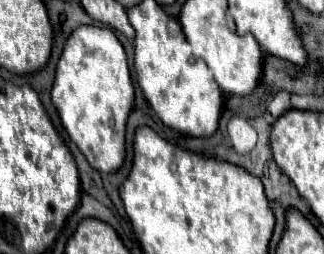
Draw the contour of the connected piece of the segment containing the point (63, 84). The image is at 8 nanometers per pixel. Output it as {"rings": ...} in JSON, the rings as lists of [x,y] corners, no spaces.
{"rings":[[[83,25],[73,31],[57,63],[51,99],[65,131],[89,165],[103,173],[121,169],[125,161],[125,125],[133,109],[135,89],[127,55],[111,29]]]}

